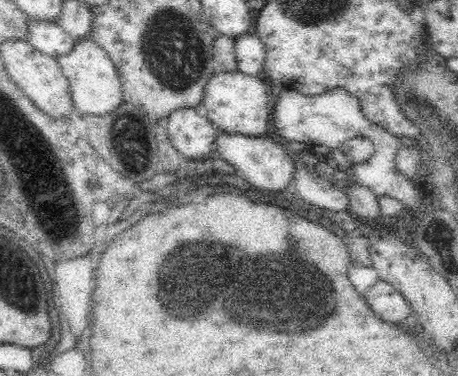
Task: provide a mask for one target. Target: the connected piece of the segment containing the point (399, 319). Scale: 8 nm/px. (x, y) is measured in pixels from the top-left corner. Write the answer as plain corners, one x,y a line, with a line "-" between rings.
381,278
363,294
363,297
370,310
390,324
400,326
412,313
411,306
404,295

